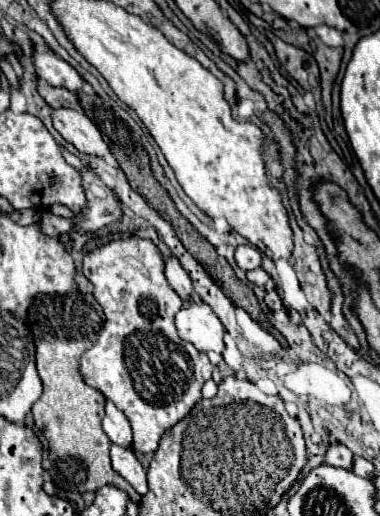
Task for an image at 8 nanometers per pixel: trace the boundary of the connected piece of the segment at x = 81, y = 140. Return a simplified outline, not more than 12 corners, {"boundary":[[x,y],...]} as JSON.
{"boundary":[[54,109],[60,135],[80,153],[110,153],[98,127],[80,109]]}

